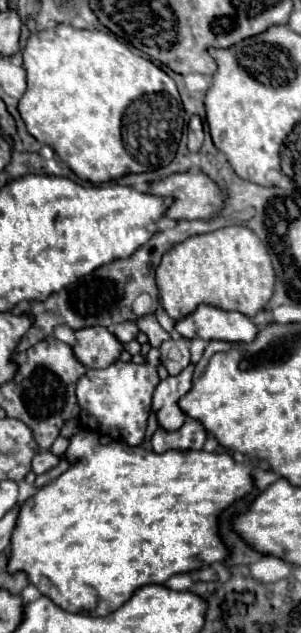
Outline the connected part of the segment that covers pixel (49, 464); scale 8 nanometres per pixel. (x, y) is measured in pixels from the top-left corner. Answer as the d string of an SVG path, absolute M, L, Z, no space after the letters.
M40 451L40 453L34 455L32 471L34 471L36 475L42 475L42 473L46 473L48 469L56 467L58 463L60 463L60 459L58 459L54 453L50 453L50 451Z

